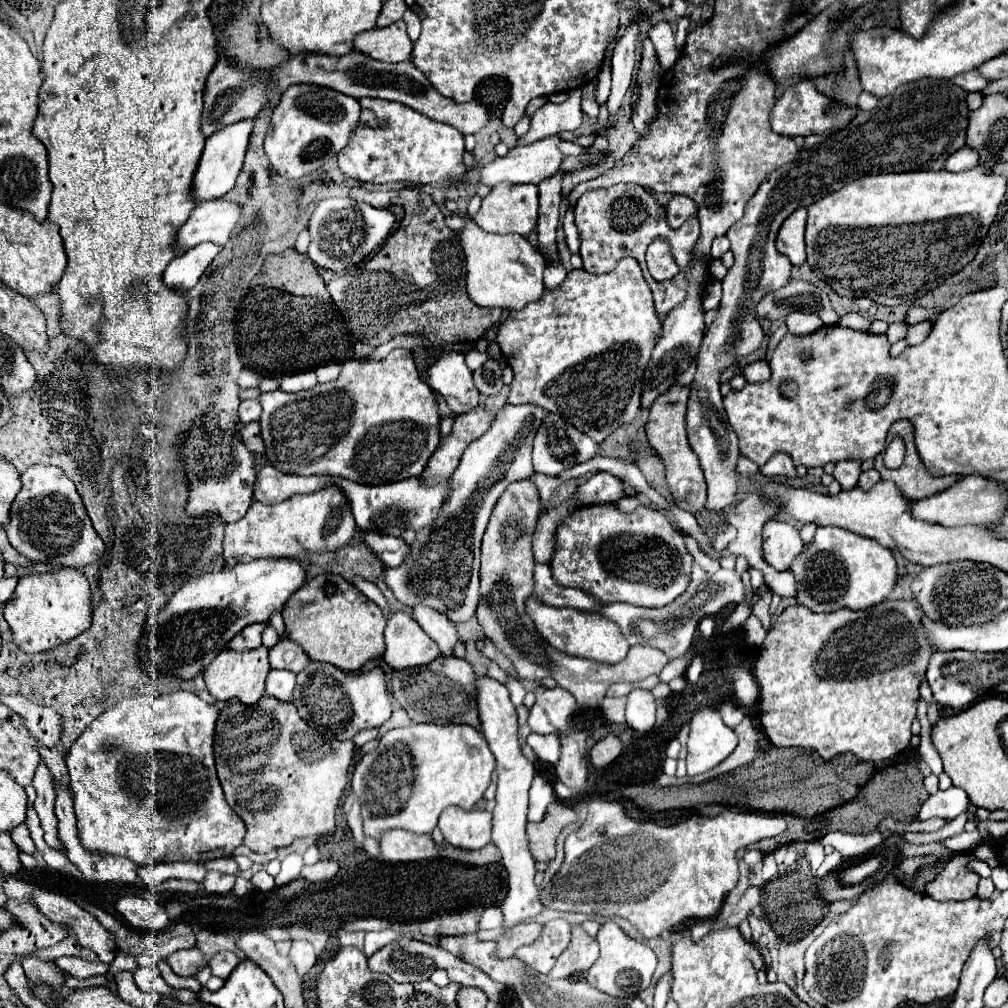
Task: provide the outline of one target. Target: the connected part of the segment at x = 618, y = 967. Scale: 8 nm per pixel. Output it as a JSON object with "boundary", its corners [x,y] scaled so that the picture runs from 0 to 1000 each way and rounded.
{"boundary":[[[601,914],[591,932],[595,938],[595,949],[581,967],[585,979],[591,979],[607,989],[631,989],[645,977],[647,965],[651,961],[651,947],[641,936],[623,930],[609,914]]]}

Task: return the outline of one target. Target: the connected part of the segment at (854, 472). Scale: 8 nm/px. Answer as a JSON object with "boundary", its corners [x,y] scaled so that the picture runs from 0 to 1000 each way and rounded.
{"boundary":[[[833,457],[829,459],[827,475],[835,481],[835,487],[843,487],[849,483],[853,469],[853,457]]]}

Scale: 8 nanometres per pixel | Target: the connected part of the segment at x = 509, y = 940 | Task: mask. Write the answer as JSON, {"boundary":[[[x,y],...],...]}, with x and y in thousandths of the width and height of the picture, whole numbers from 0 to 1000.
{"boundary":[[[516,916],[504,922],[494,934],[492,934],[492,949],[504,951],[512,945],[514,939],[528,936],[536,928],[538,918],[536,916]]]}

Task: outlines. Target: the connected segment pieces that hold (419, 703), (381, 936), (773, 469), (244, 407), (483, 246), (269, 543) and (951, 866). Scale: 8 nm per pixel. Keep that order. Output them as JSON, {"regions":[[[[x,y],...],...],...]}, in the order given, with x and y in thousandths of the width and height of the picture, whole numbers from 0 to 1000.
{"regions":[[[[435,652],[425,662],[391,666],[387,674],[387,684],[411,717],[468,719],[478,727],[472,699],[472,668],[468,660],[460,654]]],[[[381,922],[381,924],[369,924],[363,926],[363,938],[361,938],[361,945],[367,949],[369,945],[373,945],[375,941],[379,941],[379,938],[385,938],[387,934],[397,932],[397,928],[389,922]]],[[[772,449],[762,457],[758,463],[754,463],[754,469],[758,473],[790,473],[790,463],[786,455],[780,453],[780,449]]],[[[244,396],[238,400],[238,418],[240,420],[250,420],[250,418],[256,418],[258,416],[258,410],[260,410],[260,404],[258,404],[258,398],[256,396]]],[[[466,213],[462,225],[456,229],[456,241],[462,251],[462,285],[464,295],[474,305],[496,305],[514,309],[528,299],[536,299],[540,293],[538,271],[542,265],[534,247],[518,233],[490,233],[476,227]]],[[[331,483],[317,485],[306,491],[292,491],[270,503],[250,499],[246,509],[222,523],[220,551],[226,555],[258,555],[258,553],[290,553],[302,557],[313,547],[335,547],[353,529],[353,519],[345,503],[345,495]]],[[[948,848],[944,850],[938,860],[927,870],[927,874],[919,876],[919,888],[927,890],[929,894],[956,894],[968,888],[972,868],[960,862],[960,850]]]]}

